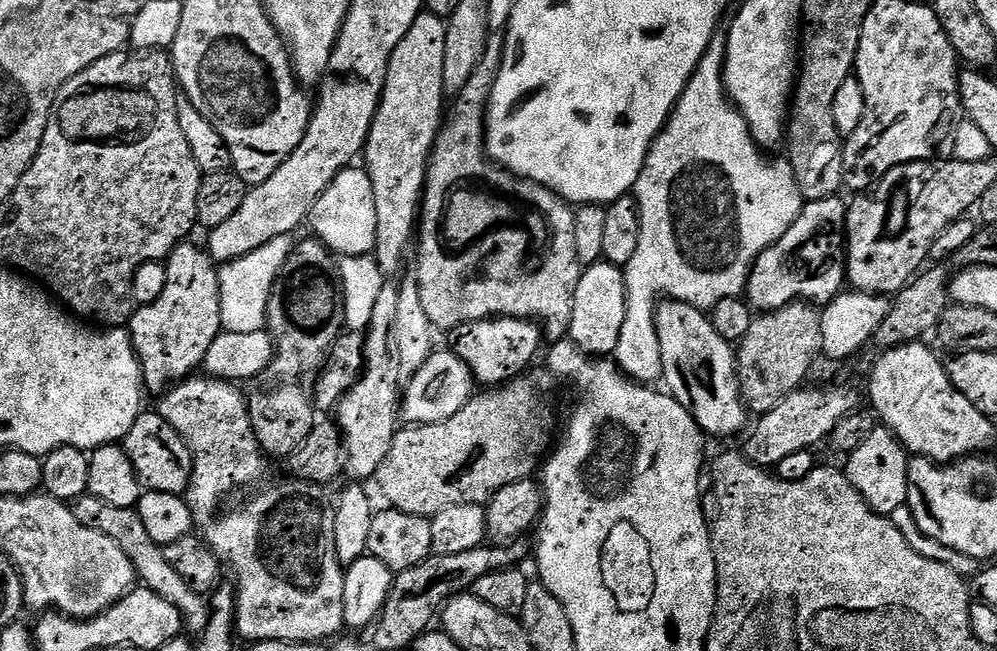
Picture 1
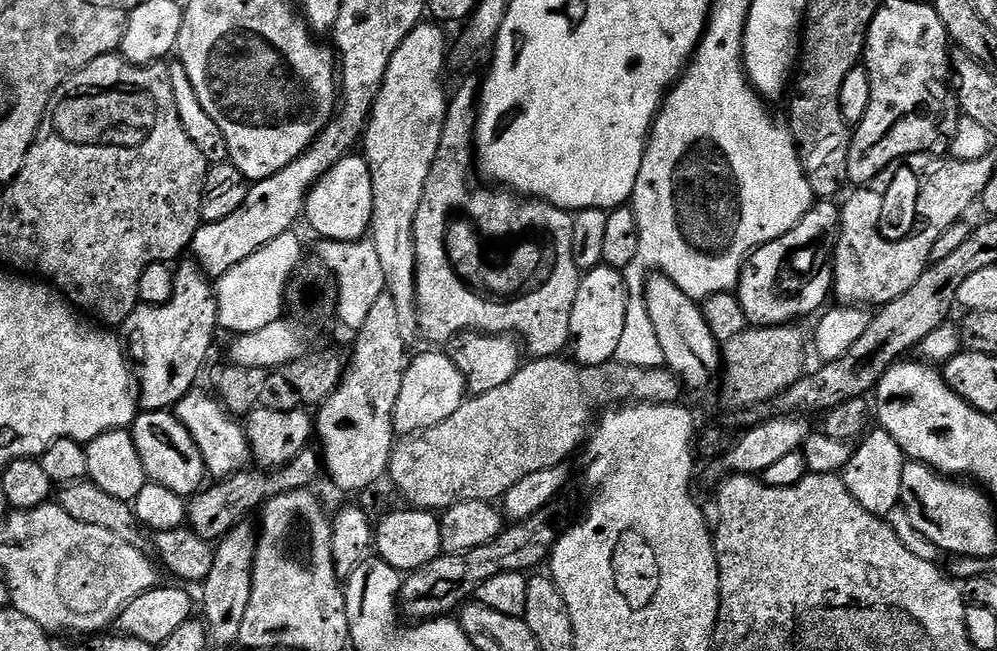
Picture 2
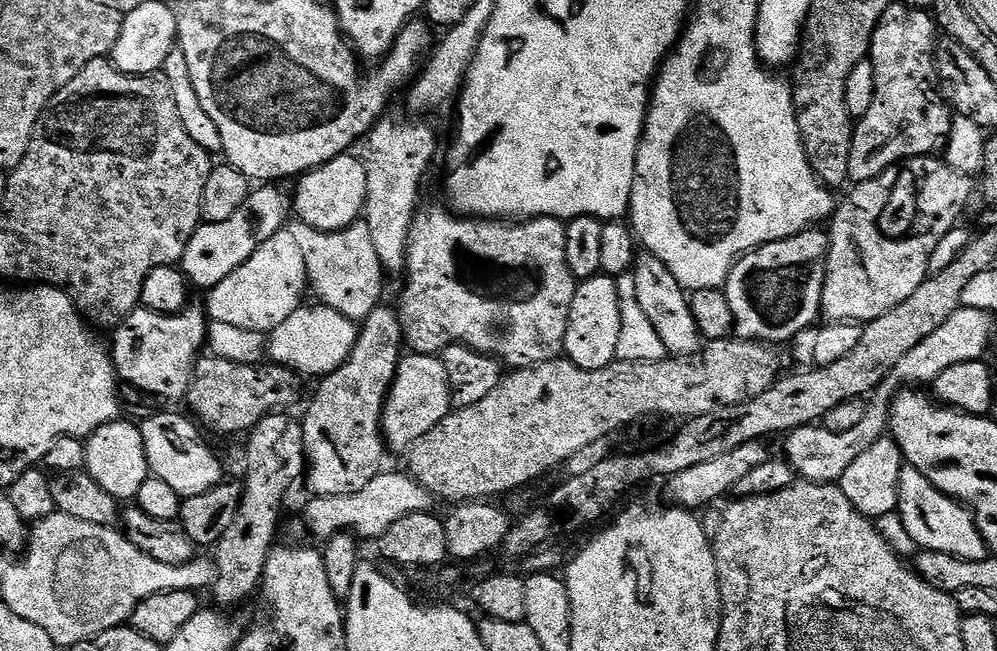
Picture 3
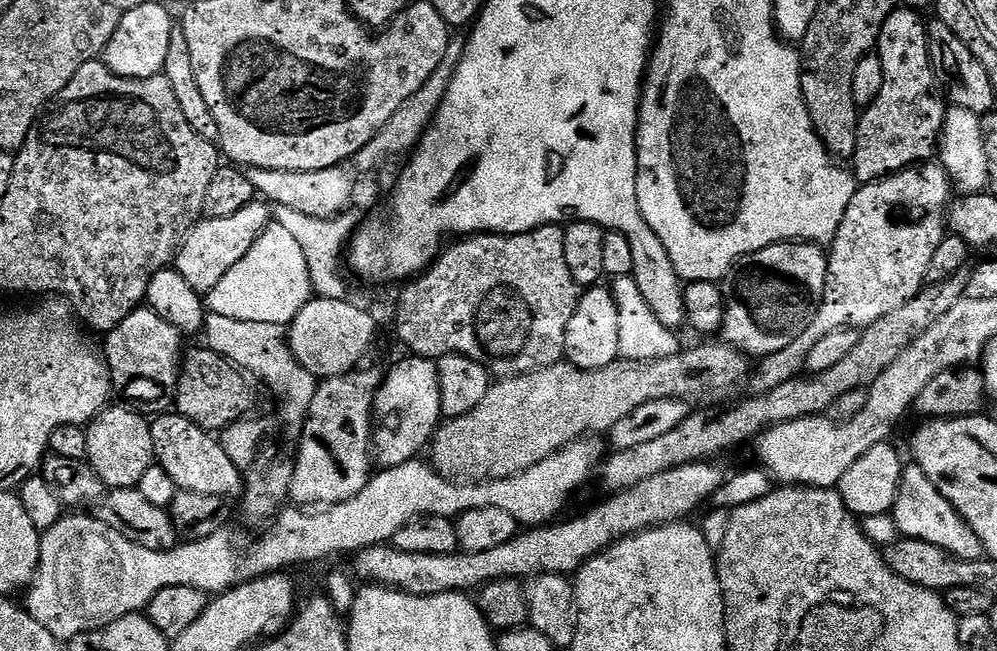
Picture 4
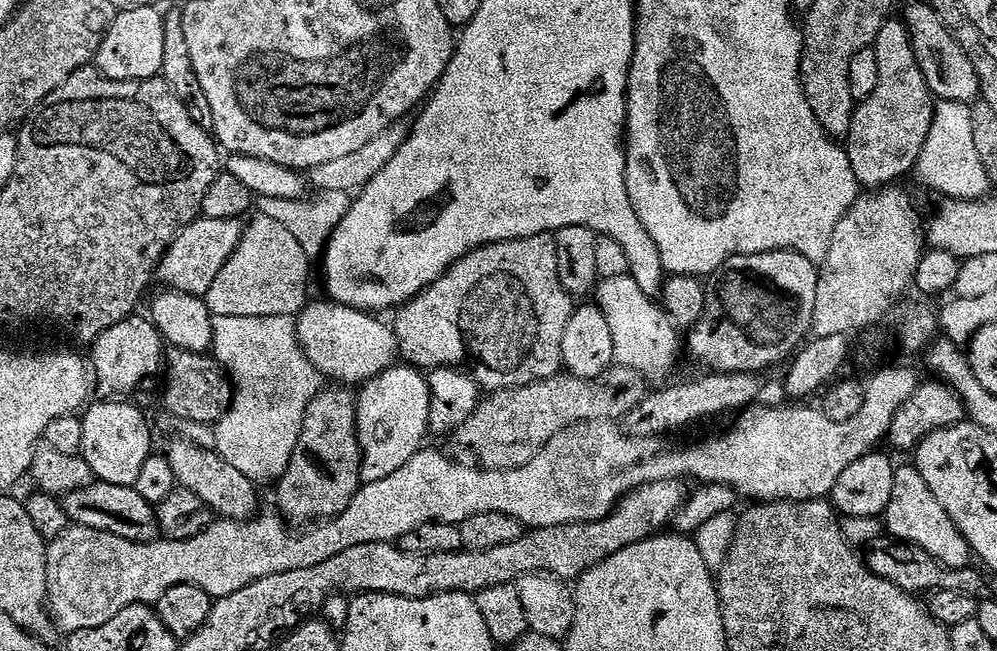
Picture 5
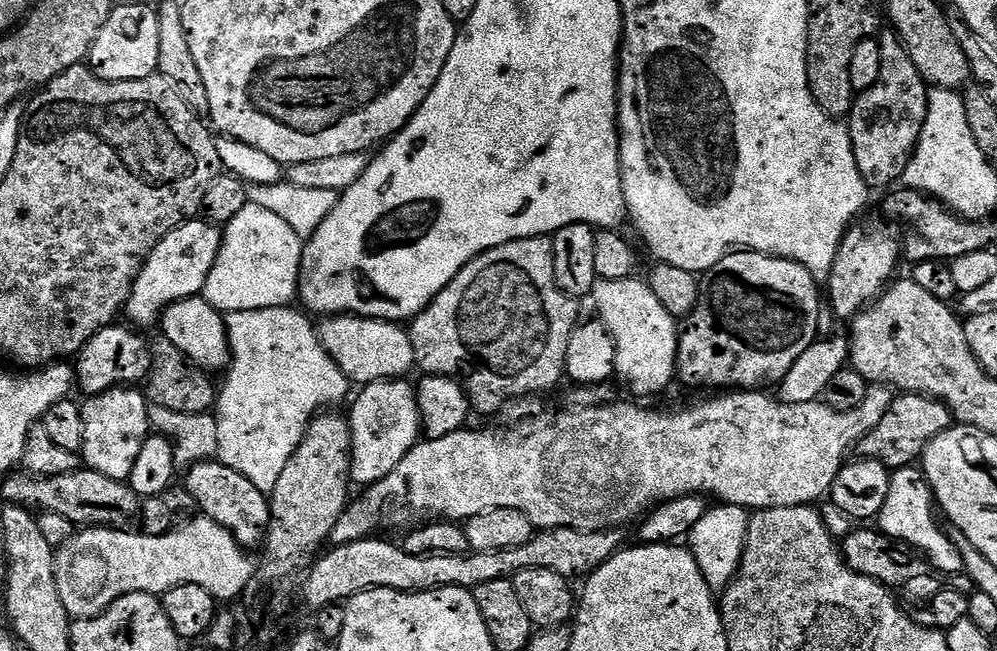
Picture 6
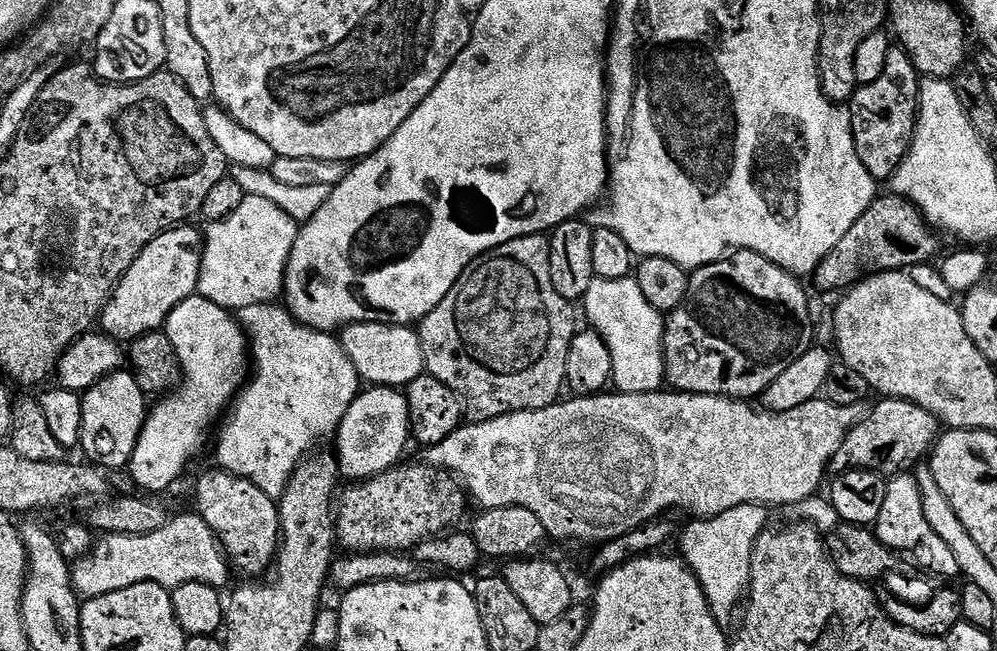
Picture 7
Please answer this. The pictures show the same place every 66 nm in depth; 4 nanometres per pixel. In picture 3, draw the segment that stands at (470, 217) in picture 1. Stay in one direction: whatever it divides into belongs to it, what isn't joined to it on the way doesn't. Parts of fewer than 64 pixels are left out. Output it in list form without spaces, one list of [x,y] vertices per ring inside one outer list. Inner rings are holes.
[[[444,208],[417,211],[412,220],[406,265],[408,285],[398,307],[405,345],[413,353],[431,356],[443,353],[452,344],[465,344],[501,365],[509,364],[512,370],[533,368],[557,359],[564,350],[566,326],[578,283],[566,262],[565,221],[537,218],[501,222],[496,218],[461,218]]]

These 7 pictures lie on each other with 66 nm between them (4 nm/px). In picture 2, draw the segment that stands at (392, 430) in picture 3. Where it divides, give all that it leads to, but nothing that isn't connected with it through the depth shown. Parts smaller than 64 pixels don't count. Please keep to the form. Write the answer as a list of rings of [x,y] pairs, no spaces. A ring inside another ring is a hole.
[[[432,350],[436,352],[424,352],[420,357],[413,359],[409,363],[408,368],[404,371],[402,378],[402,390],[398,390],[398,402],[396,403],[396,412],[392,416],[392,422],[397,433],[401,432],[401,437],[407,438],[415,436],[418,432],[425,432],[428,428],[438,426],[442,422],[446,422],[446,418],[450,418],[450,414],[454,414],[454,410],[458,410],[466,399],[466,389],[464,387],[464,379],[458,370],[458,366],[454,366],[451,355],[442,353],[440,350]]]

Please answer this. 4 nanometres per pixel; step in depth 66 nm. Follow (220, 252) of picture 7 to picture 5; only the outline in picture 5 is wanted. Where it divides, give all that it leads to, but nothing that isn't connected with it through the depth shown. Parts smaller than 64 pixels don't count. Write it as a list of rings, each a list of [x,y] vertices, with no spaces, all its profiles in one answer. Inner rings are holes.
[[[261,214],[247,221],[234,254],[210,286],[206,303],[213,316],[291,316],[305,307],[310,259],[290,230]],[[253,219],[253,220],[252,220]],[[252,220],[252,221],[251,221]],[[305,299],[305,300],[304,300]]]

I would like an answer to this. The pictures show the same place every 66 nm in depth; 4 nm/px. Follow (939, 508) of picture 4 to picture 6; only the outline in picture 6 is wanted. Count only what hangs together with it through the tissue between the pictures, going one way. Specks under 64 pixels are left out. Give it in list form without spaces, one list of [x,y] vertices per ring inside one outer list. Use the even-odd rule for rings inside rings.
[[[909,466],[895,469],[890,475],[890,491],[886,493],[886,502],[878,517],[879,531],[884,532],[892,540],[901,540],[916,549],[933,569],[945,572],[948,578],[963,573],[962,554],[954,546],[951,535],[940,529],[936,521],[938,508],[934,503],[932,487],[919,467]]]

